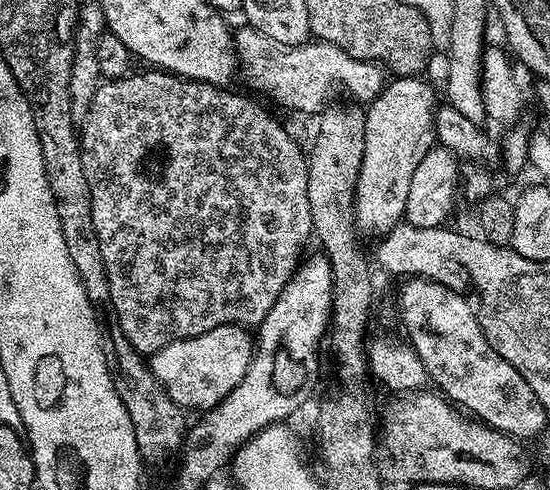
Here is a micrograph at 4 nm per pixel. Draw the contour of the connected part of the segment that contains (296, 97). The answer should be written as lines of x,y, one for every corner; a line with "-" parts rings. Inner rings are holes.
242,25
242,30
232,35
231,45
239,63
240,73
253,86
266,90
277,102
316,116
326,104
334,101
333,94
346,90
352,101
368,104
381,93
382,67
376,62
352,58
338,46
320,40
304,42
302,46
282,46
280,42
263,36
254,26

